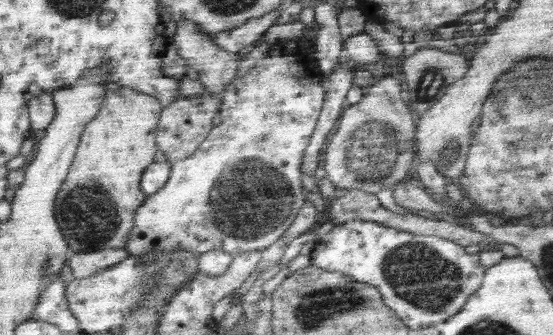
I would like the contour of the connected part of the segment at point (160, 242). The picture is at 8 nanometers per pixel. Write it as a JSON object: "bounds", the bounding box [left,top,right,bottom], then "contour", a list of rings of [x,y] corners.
{"bounds":[123,19,325,256],"contour":[[[186,19],[177,22],[173,39],[172,45],[178,49],[179,57],[197,71],[205,93],[222,95],[221,122],[210,131],[206,141],[191,158],[171,164],[167,185],[147,196],[139,207],[134,219],[134,229],[129,235],[130,241],[123,248],[132,256],[147,254],[149,251],[172,253],[180,249],[198,254],[222,250],[234,256],[266,250],[278,242],[282,233],[291,227],[292,219],[298,217],[296,213],[304,203],[300,163],[325,96],[324,89],[320,89],[322,79],[311,79],[316,67],[308,69],[308,65],[314,65],[314,61],[288,55],[288,51],[316,51],[316,42],[307,41],[301,36],[281,41],[279,46],[274,44],[271,47],[272,55],[259,60],[246,75],[236,79],[236,83],[231,83],[238,69],[240,53],[223,51],[211,35],[200,31],[197,25]]]}

